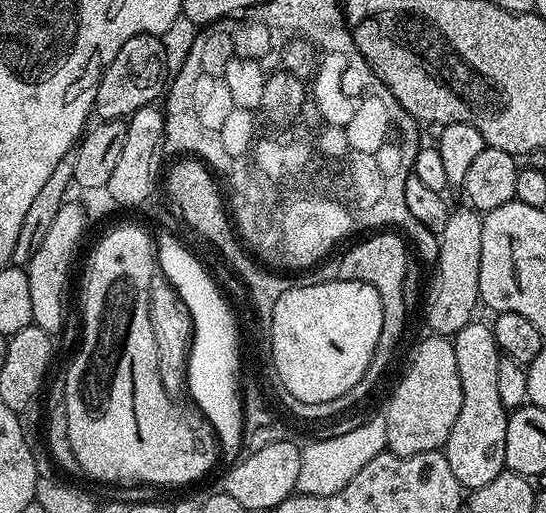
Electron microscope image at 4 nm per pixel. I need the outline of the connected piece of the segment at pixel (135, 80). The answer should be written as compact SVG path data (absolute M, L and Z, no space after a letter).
M138 35L129 37L129 41L117 49L117 57L109 61L97 85L93 111L100 120L126 120L137 109L152 106L156 102L155 98L164 94L169 71L167 75L167 47L163 42L157 35Z

